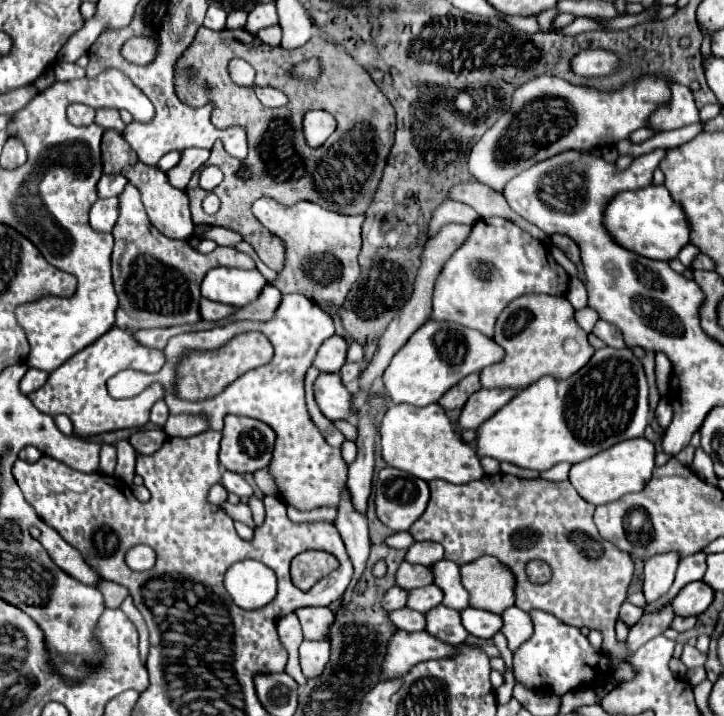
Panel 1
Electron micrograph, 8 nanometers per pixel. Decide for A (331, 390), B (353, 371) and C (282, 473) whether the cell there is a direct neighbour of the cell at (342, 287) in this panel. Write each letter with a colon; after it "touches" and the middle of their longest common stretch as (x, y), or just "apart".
A: apart
B: apart
C: touches (302, 295)

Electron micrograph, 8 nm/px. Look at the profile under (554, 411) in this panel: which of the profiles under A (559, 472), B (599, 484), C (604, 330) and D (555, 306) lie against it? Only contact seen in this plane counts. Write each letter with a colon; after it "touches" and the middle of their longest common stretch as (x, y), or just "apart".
A: touches (557, 463)
B: touches (606, 448)
C: touches (613, 347)
D: touches (556, 376)

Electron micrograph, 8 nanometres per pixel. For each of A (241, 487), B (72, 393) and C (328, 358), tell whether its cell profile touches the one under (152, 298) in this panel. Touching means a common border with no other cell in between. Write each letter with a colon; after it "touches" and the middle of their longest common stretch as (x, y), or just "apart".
A: apart
B: touches (124, 330)
C: apart

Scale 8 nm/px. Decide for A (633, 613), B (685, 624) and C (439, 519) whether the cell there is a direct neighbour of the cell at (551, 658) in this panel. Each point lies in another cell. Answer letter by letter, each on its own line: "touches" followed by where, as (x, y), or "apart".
A: apart
B: apart
C: touches (555, 617)

